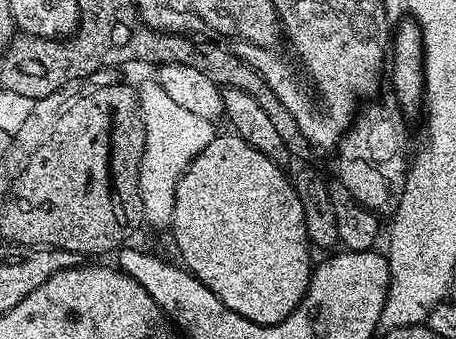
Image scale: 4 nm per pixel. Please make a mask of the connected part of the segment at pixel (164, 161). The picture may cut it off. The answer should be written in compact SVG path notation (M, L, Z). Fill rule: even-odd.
M149 80L137 90L137 103L143 116L145 129L145 147L143 160L139 164L139 196L143 200L145 222L161 230L172 227L175 212L175 188L183 176L183 172L211 144L215 136L214 123L195 116L195 112L187 112L187 108L179 108L176 100L171 100L167 92L156 80Z

